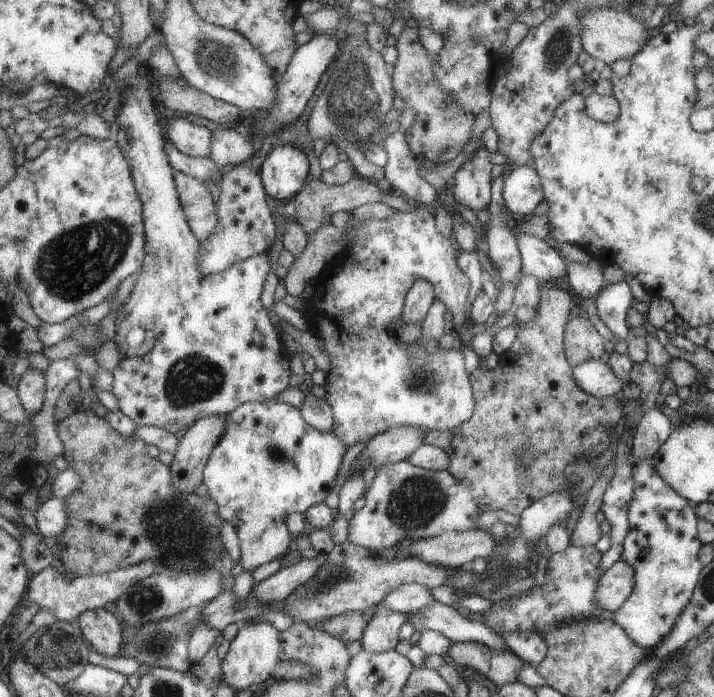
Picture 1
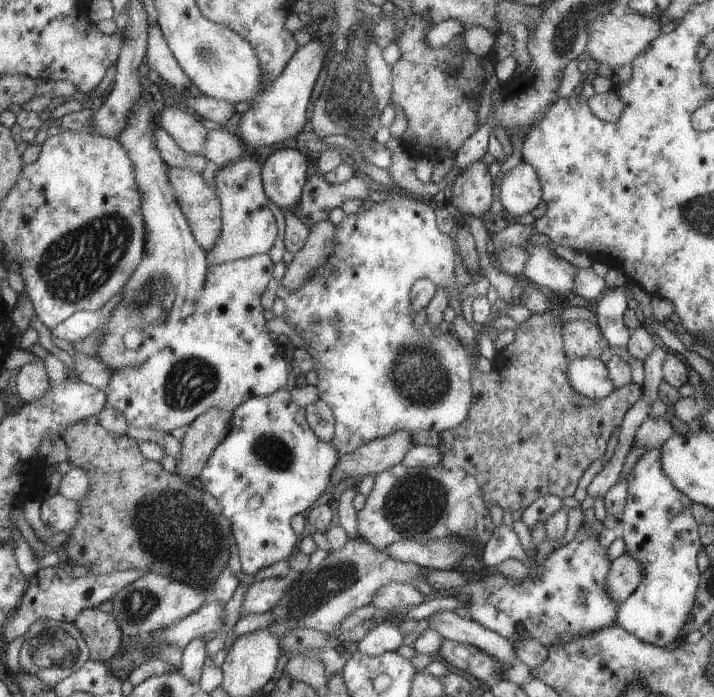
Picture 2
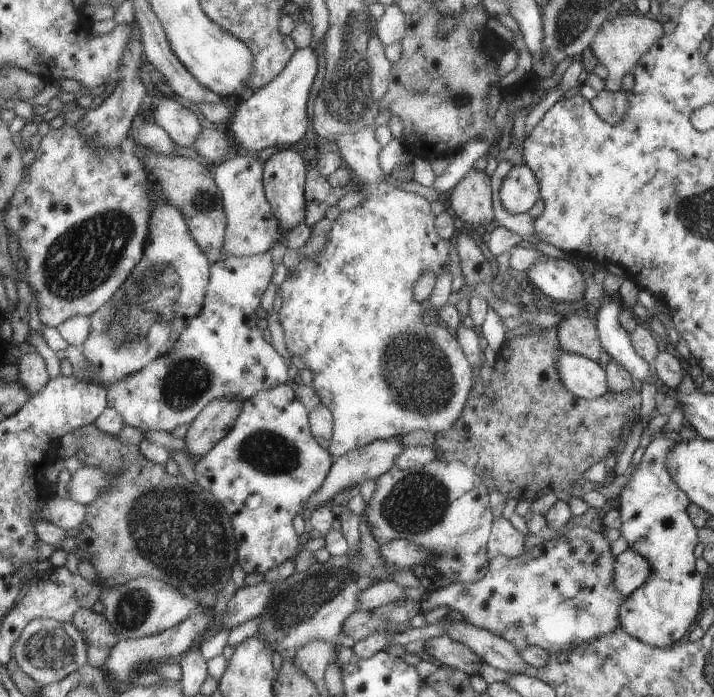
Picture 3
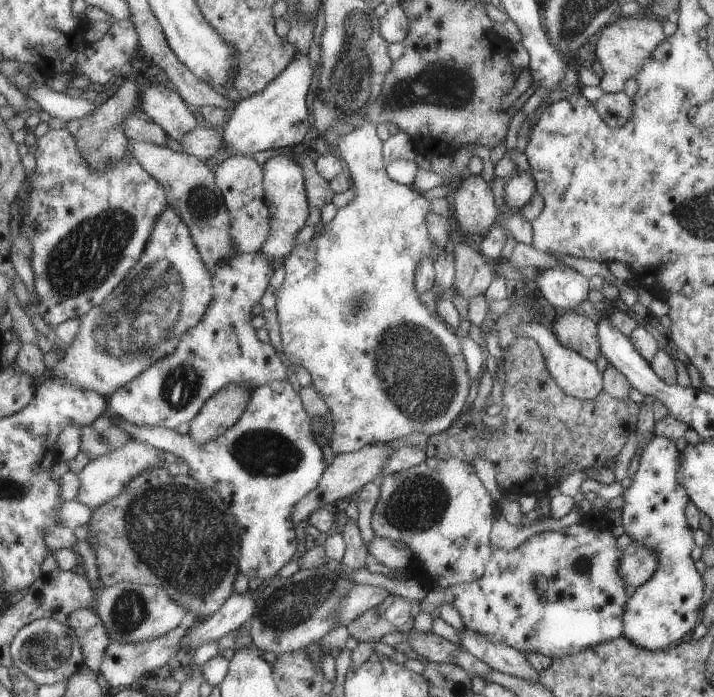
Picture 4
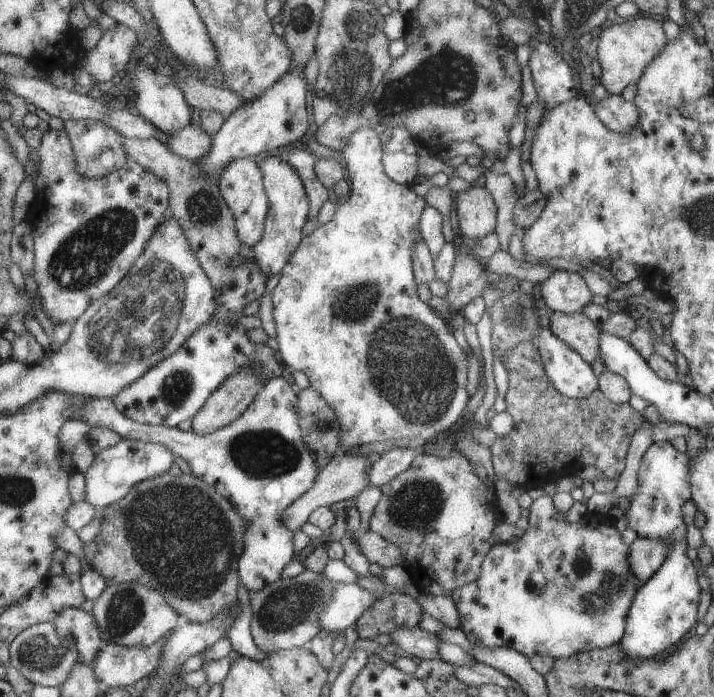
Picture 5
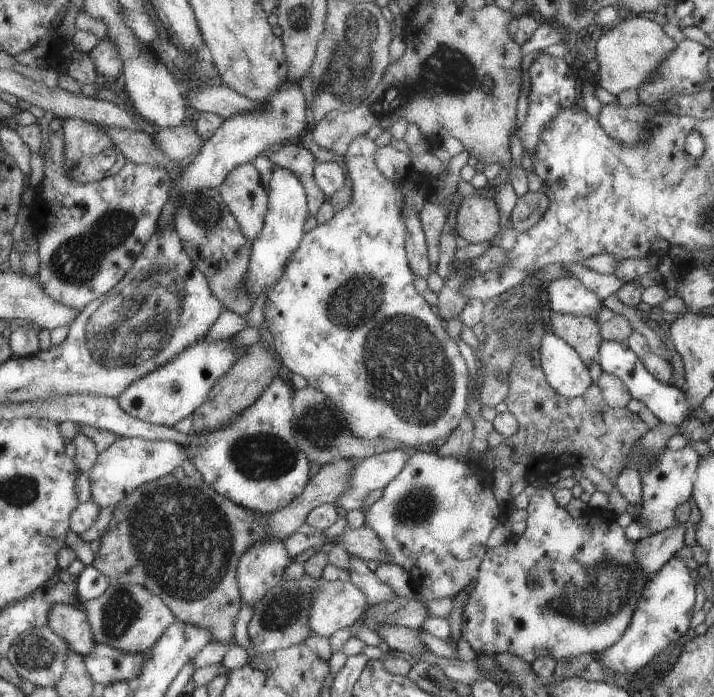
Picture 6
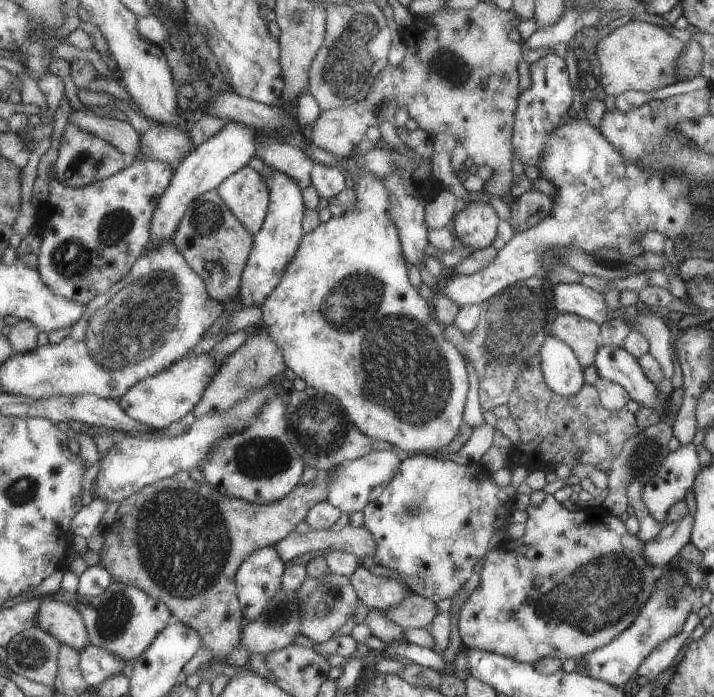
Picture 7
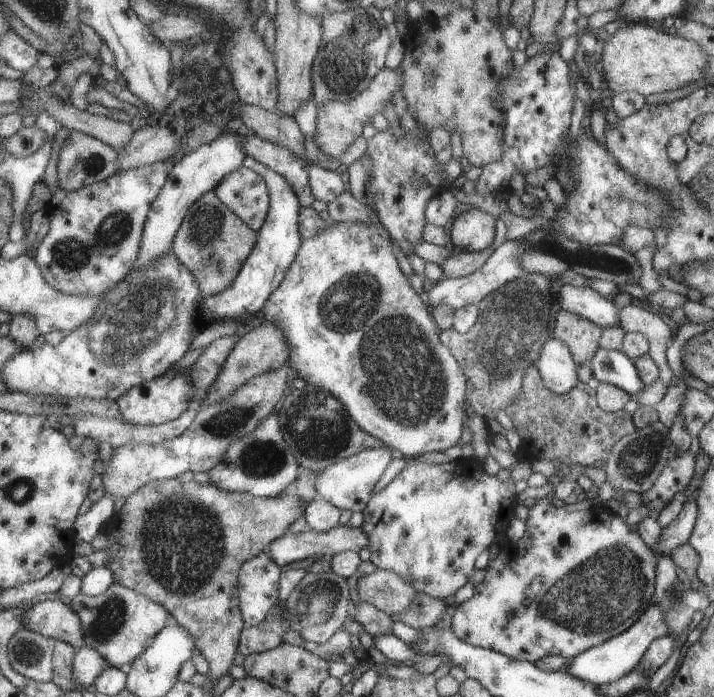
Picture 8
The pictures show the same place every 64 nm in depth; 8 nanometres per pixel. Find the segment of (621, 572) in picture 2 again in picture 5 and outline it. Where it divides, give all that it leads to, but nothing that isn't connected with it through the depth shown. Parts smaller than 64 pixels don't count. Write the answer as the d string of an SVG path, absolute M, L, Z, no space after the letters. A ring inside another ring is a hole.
M639 537L629 545L629 564L640 583L645 584L666 561L671 548L666 539Z

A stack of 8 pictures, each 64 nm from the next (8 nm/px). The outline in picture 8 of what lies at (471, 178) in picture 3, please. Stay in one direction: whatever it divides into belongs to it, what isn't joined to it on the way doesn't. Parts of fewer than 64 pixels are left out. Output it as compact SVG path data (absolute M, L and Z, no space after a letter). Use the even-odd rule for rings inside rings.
M475 207L455 216L450 232L451 246L469 252L481 252L493 244L496 222L496 217Z

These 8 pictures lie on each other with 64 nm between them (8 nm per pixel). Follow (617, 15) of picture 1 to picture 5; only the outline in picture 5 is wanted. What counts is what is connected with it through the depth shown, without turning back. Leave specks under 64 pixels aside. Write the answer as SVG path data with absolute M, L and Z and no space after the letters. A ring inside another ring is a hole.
M643 14L627 18L626 22L622 22L622 24L610 26L602 32L600 40L598 40L597 60L602 67L600 84L606 88L610 95L620 95L626 86L637 85L650 62L653 62L654 58L662 53L669 42L664 24Z

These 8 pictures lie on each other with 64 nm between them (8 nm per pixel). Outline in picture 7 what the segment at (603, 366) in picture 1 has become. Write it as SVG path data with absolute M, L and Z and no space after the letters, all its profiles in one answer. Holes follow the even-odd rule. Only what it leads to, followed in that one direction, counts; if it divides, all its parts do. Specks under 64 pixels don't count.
M550 336L538 353L546 384L558 395L571 396L584 388L583 371L574 350Z

